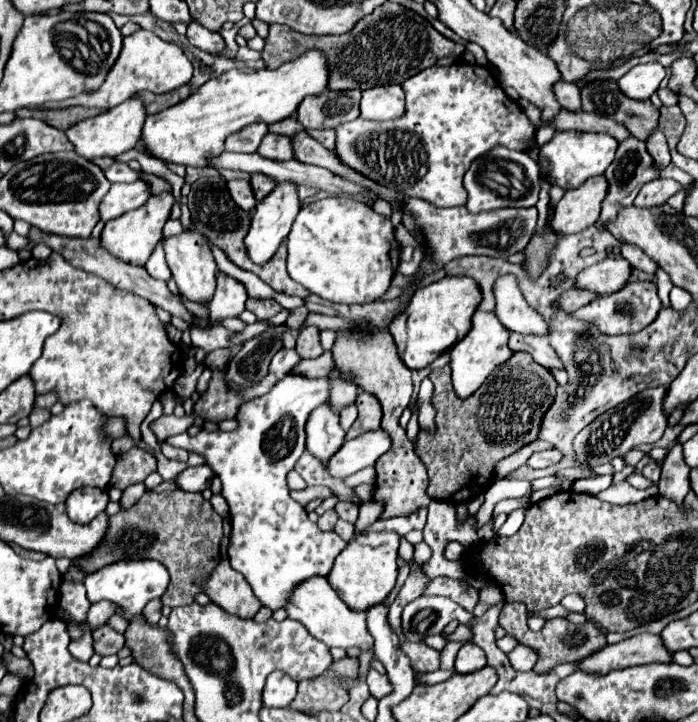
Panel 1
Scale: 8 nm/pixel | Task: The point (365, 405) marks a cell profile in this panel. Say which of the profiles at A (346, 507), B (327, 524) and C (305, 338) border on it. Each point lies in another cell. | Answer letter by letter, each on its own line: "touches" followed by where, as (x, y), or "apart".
A: apart
B: apart
C: apart

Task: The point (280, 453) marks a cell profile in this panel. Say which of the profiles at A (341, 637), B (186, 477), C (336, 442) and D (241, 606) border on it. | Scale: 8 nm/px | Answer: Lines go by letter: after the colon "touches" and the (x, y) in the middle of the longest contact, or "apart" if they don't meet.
A: touches (299, 584)
B: touches (211, 468)
C: touches (307, 421)
D: touches (247, 581)

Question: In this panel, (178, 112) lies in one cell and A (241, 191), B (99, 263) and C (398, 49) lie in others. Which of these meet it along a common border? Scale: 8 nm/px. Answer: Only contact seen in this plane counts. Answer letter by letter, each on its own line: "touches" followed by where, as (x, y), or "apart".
A: apart
B: apart
C: touches (301, 54)

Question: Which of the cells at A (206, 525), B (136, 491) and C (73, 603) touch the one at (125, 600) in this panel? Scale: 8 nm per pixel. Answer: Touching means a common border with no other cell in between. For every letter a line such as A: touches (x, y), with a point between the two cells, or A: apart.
A: touches (140, 559)
B: apart
C: touches (86, 593)

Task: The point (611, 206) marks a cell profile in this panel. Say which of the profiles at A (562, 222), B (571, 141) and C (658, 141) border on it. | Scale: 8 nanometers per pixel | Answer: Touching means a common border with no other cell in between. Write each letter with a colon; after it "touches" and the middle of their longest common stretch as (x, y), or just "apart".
A: touches (604, 198)
B: touches (613, 159)
C: touches (651, 156)

